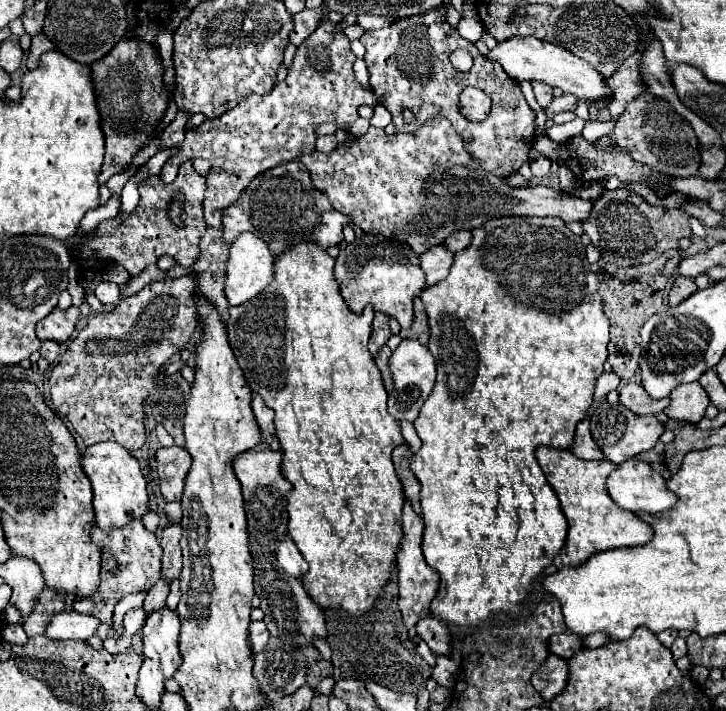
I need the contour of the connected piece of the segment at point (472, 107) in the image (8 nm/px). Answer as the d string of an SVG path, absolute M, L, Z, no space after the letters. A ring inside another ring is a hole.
M466 87L458 99L460 113L466 115L468 121L484 121L488 115L488 99L490 97L482 89Z

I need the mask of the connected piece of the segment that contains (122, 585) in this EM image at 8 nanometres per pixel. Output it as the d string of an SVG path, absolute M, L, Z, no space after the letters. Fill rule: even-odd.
M142 519L130 521L126 527L120 527L116 531L102 531L94 527L90 531L90 541L100 547L102 551L102 571L100 571L100 585L96 591L88 597L74 597L72 609L84 615L92 615L100 619L100 625L96 629L96 635L104 641L108 637L114 637L114 621L112 611L120 597L128 593L142 593L150 591L152 585L158 581L160 571L160 559L162 559L162 547L158 543L158 537L144 529Z

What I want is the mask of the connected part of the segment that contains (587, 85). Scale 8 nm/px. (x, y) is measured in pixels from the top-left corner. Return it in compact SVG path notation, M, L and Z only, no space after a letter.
M512 37L510 41L498 43L490 51L488 57L492 61L498 61L504 67L504 71L516 81L542 81L550 87L560 87L564 93L572 93L580 101L586 101L588 107L590 105L604 107L610 103L612 91L606 85L604 75L594 71L592 65L588 65L584 59L576 57L574 53L570 53L568 49L564 49L560 45L546 43L536 37Z

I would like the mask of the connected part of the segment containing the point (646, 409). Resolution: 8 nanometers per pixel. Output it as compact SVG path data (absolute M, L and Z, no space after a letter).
M626 383L624 387L620 387L620 403L638 415L654 415L654 413L660 413L664 407L668 407L670 399L668 397L666 399L652 399L644 391L642 385Z

